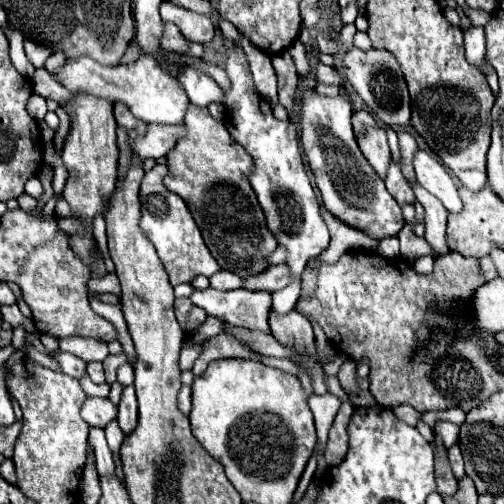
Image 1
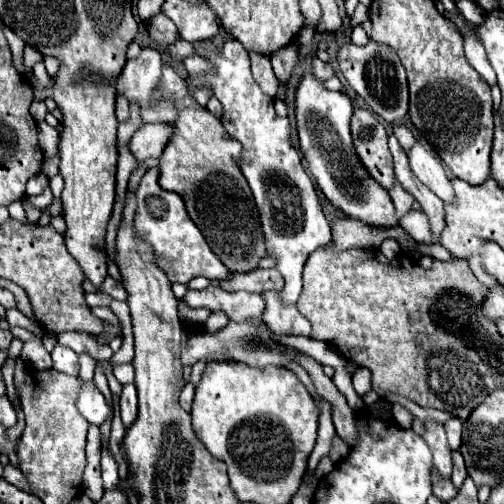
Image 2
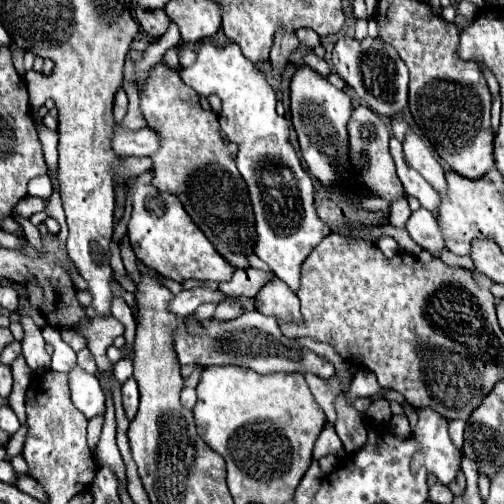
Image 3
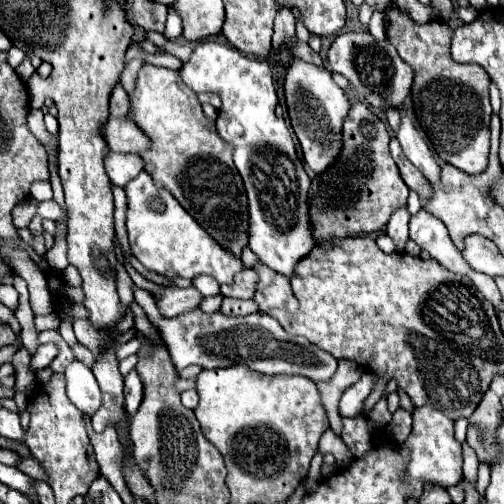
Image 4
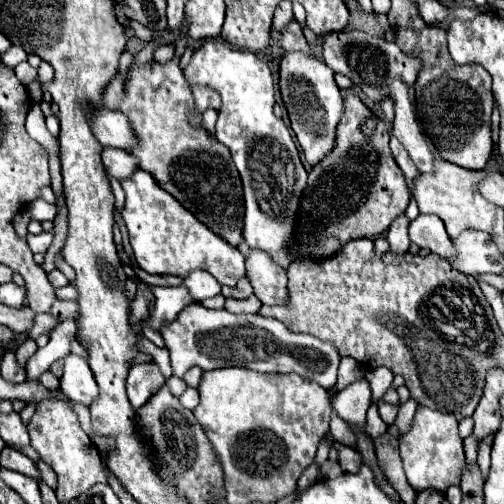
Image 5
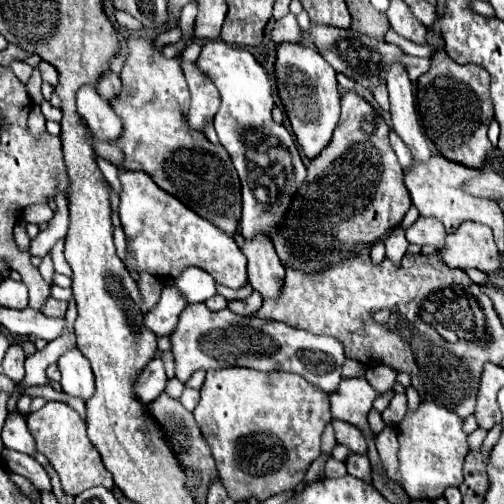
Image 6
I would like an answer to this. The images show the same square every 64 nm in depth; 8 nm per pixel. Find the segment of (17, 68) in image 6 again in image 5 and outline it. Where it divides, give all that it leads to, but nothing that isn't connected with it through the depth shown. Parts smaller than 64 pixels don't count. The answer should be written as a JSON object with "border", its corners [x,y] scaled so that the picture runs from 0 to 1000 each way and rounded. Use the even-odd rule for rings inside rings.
{"border":[[[40,123],[40,127],[28,135],[28,143],[32,143],[36,159],[48,163],[52,171],[71,155],[71,135],[63,135],[56,123]]]}

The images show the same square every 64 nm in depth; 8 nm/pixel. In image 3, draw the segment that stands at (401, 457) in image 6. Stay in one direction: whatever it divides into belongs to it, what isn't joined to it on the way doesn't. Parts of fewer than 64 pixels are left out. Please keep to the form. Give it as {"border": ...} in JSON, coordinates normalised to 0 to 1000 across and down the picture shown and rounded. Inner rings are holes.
{"border":[[[857,810],[829,813],[829,841],[817,857],[817,873],[833,881],[833,893],[817,909],[817,937],[845,929],[877,960],[905,952],[913,933],[917,897],[897,881],[889,861],[889,833]]]}

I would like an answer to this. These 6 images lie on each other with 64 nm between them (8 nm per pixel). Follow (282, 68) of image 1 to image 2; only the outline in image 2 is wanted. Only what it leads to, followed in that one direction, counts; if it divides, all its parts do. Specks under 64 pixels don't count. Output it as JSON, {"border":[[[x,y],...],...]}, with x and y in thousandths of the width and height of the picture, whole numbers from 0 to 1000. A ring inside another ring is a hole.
{"border":[[[579,83],[571,91],[560,91],[552,95],[548,103],[540,103],[536,111],[536,123],[540,123],[540,135],[544,135],[544,147],[552,151],[552,159],[567,163],[579,147],[579,135],[591,119],[591,87]]]}

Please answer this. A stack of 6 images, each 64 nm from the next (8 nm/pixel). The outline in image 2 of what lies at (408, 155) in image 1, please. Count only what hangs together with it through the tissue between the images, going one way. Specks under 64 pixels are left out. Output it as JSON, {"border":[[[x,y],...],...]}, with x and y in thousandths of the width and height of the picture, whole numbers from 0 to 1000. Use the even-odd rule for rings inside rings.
{"border":[[[782,246],[782,266],[790,270],[790,282],[798,286],[802,298],[810,298],[821,286],[821,270],[817,270],[817,262],[802,246]]]}

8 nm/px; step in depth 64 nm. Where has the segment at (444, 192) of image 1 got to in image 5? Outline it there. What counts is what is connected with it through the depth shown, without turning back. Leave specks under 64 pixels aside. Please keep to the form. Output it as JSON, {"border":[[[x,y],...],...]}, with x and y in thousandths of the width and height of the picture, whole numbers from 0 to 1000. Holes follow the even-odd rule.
{"border":[[[786,155],[778,163],[778,198],[782,198],[782,242],[778,266],[802,286],[813,313],[821,317],[833,341],[857,341],[861,310],[853,298],[853,282],[831,240],[825,242],[823,216],[813,202],[810,171]]]}

